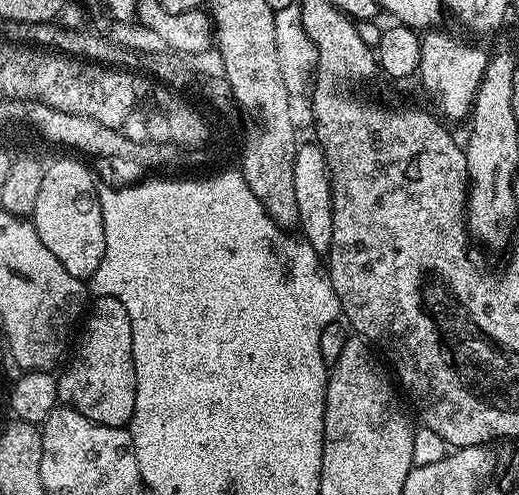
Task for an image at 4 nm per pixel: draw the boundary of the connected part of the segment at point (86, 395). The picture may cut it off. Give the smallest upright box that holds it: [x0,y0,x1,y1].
[57,297,136,429]

